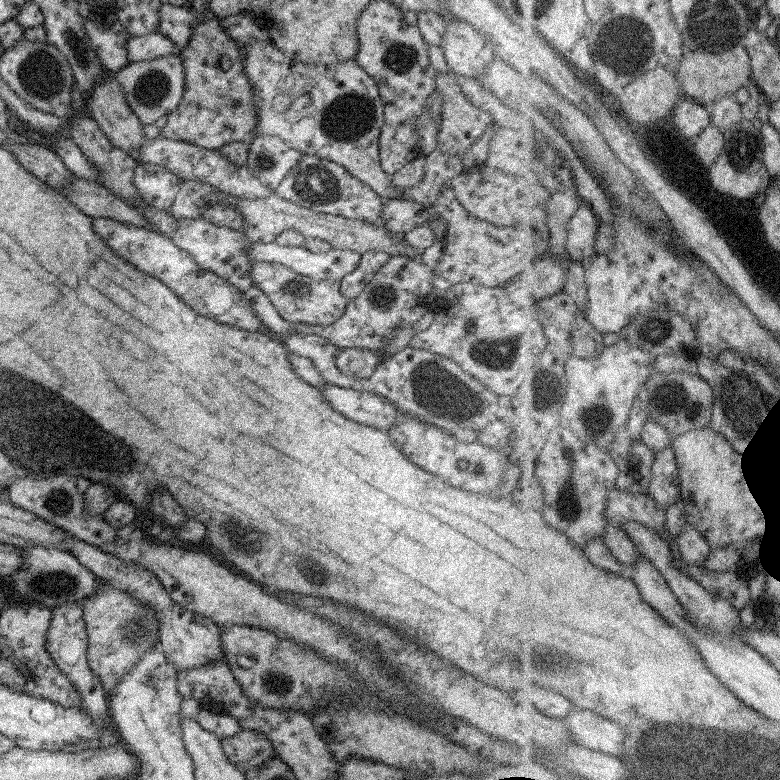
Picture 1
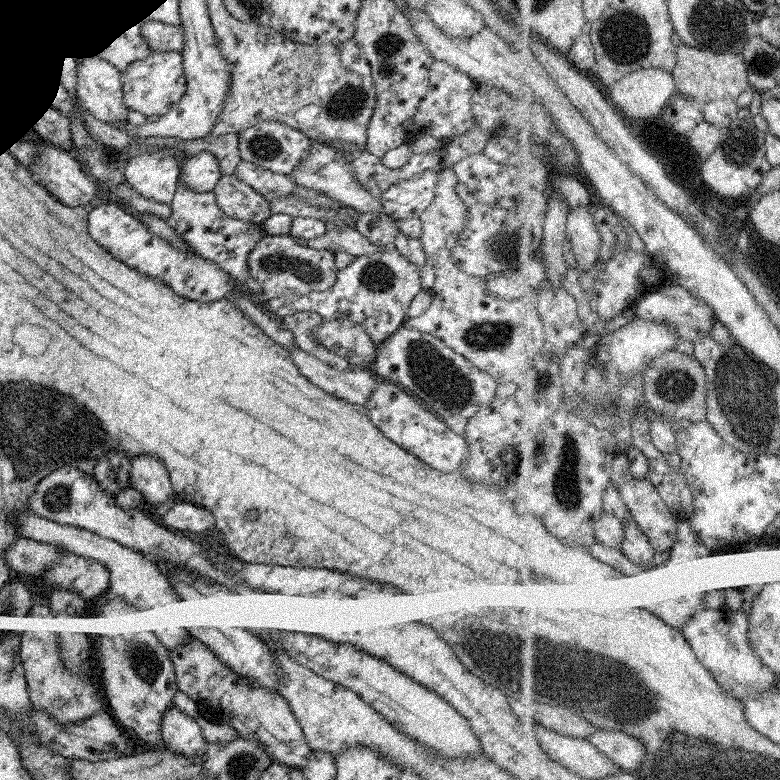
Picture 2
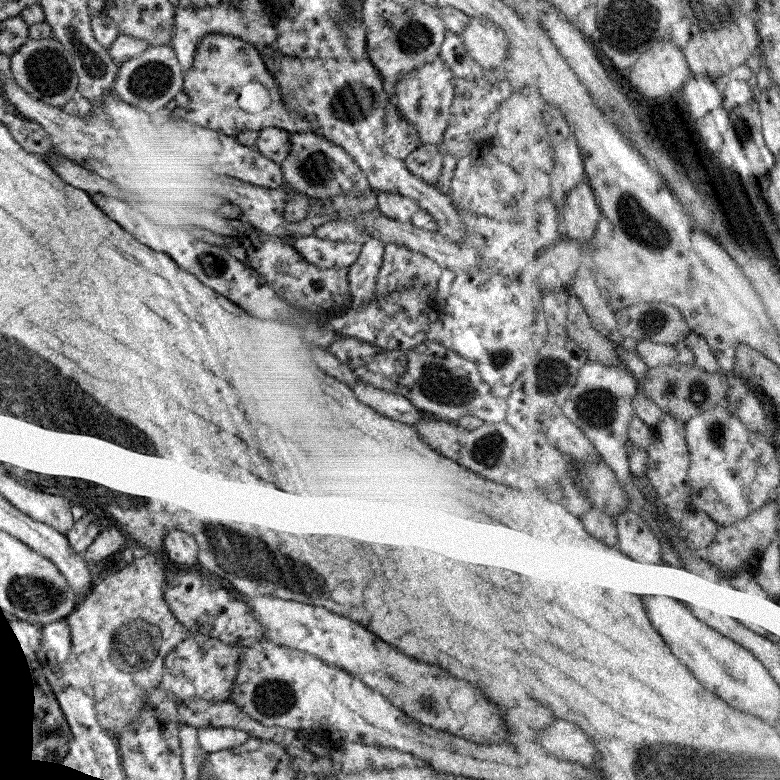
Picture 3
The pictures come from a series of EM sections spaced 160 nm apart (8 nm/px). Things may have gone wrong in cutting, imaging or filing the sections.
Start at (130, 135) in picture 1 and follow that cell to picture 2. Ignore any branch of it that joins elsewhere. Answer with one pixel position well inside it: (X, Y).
(99, 85)

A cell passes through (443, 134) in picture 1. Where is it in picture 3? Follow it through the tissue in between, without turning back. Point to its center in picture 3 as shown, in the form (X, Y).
(480, 92)

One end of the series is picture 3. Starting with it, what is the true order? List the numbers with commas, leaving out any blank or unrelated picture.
3, 1, 2

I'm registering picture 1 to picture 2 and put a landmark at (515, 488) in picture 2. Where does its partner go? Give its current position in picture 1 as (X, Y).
(516, 500)

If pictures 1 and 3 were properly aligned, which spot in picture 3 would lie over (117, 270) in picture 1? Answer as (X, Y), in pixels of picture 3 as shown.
(122, 250)

